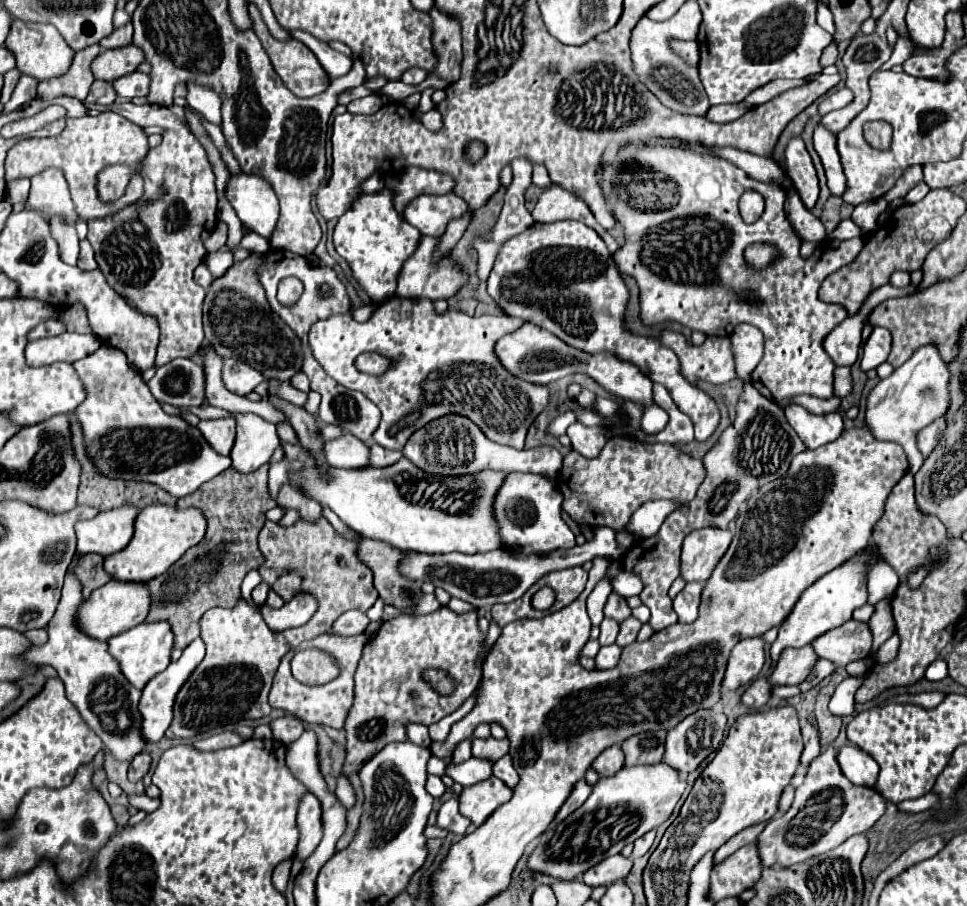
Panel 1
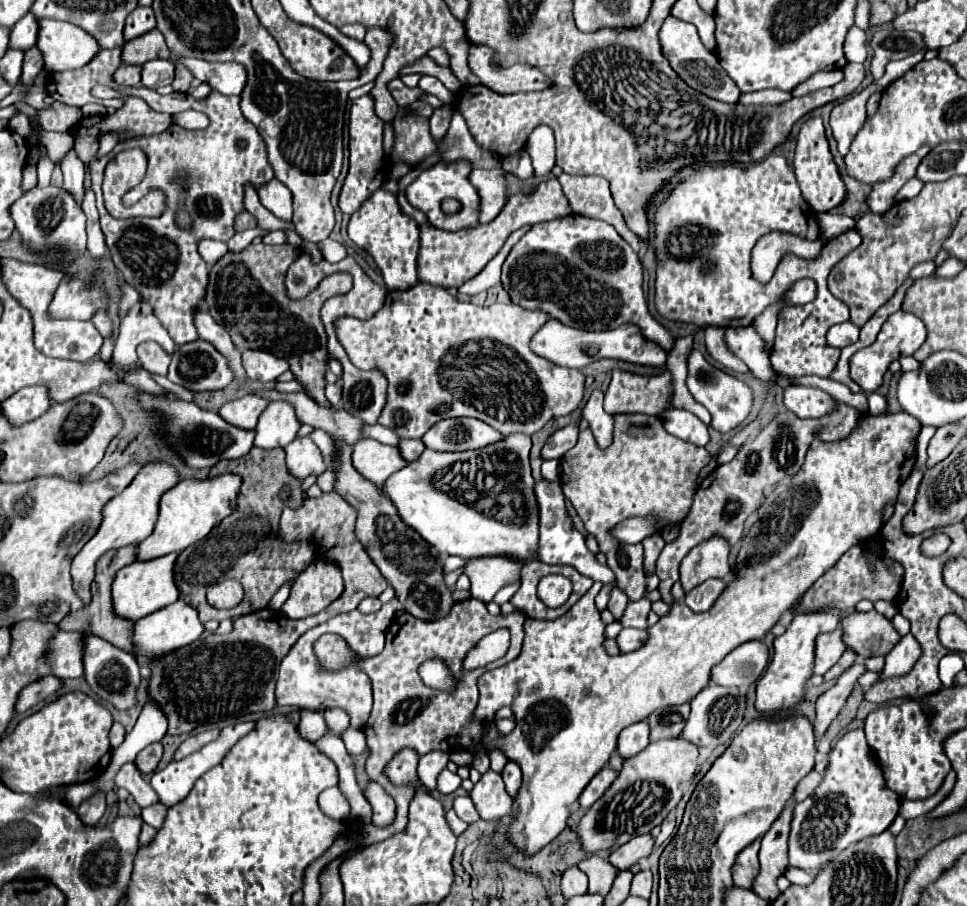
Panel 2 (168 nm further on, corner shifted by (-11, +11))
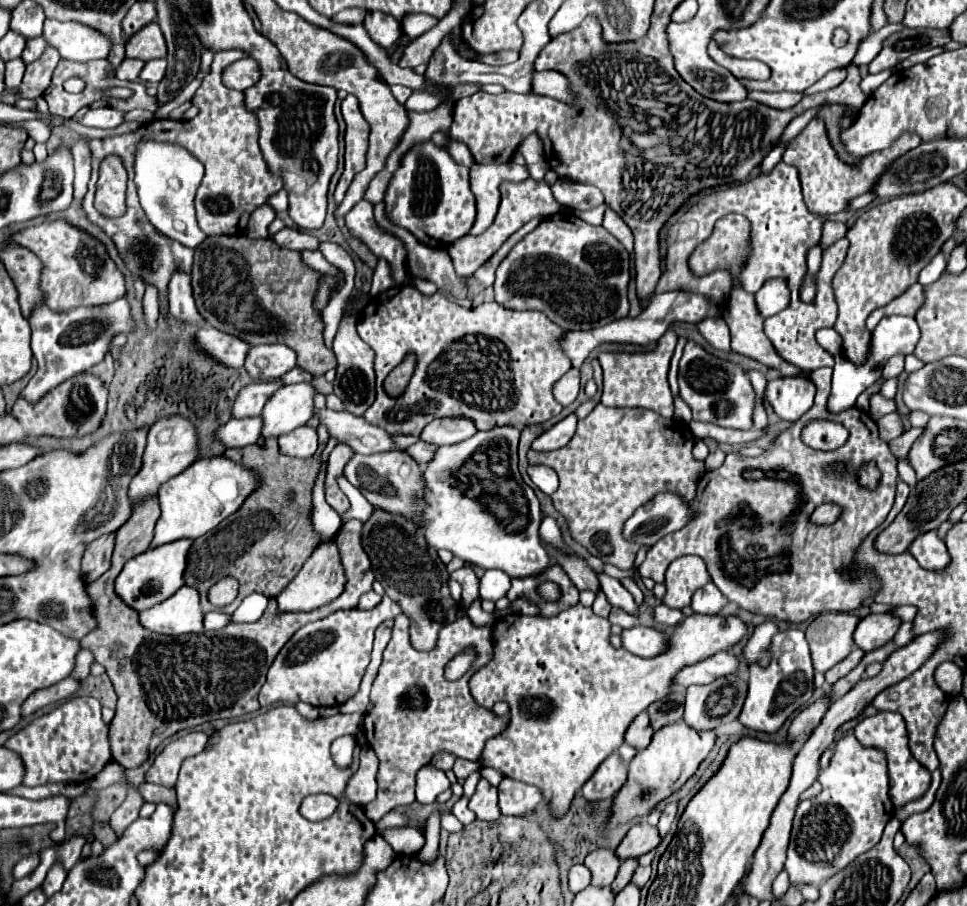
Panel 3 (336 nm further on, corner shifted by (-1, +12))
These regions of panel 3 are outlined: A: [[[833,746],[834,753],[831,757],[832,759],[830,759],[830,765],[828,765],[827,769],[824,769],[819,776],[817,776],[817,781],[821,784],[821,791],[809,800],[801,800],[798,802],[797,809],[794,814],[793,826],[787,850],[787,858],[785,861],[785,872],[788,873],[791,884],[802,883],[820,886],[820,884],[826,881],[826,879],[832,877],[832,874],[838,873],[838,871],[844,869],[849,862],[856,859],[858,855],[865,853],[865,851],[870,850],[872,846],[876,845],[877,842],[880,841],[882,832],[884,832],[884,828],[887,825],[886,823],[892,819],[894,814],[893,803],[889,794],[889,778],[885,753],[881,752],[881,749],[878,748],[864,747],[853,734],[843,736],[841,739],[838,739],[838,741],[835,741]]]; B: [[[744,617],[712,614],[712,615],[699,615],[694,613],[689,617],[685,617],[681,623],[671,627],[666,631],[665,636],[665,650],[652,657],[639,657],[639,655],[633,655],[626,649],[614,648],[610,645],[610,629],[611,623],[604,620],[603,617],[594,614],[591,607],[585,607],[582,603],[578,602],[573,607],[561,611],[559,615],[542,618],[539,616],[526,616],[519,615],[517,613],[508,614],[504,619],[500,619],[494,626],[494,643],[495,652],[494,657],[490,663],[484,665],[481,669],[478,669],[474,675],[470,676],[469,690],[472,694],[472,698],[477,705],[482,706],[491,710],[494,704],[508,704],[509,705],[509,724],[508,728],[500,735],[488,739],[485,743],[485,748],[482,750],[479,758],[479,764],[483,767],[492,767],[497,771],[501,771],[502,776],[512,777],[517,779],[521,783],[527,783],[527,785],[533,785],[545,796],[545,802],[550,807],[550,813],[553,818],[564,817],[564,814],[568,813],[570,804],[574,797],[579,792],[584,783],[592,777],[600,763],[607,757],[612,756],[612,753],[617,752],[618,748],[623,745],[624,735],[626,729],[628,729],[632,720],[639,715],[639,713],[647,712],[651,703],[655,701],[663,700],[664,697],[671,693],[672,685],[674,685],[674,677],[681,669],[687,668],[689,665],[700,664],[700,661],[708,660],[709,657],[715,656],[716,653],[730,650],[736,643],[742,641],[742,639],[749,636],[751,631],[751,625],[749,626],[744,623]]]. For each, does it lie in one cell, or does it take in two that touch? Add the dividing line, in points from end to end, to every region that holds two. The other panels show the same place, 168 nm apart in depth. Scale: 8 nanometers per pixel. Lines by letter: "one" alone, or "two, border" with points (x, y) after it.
A: one
B: one

